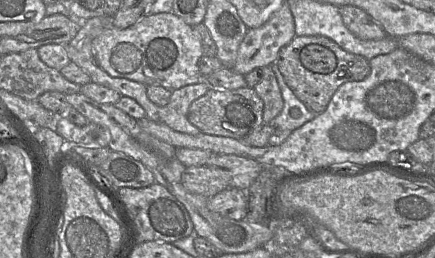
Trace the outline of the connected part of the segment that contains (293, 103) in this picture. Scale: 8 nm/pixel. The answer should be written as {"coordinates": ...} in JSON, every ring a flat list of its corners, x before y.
{"coordinates":[[276,63,271,65,279,87,281,89,284,106,282,111,276,116,270,125,275,128,293,131,301,127,306,122,312,120,317,114,310,111,306,105,293,93,286,84]]}

